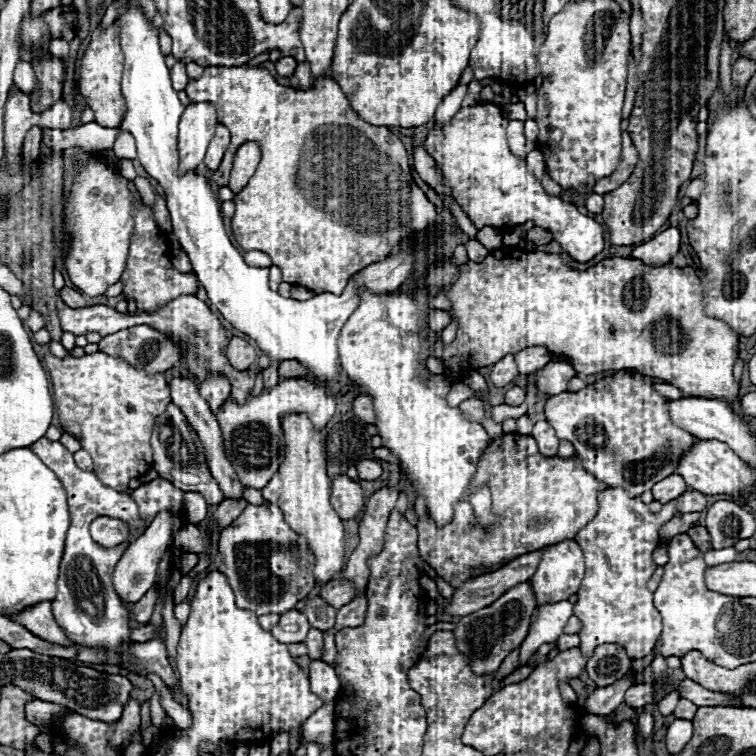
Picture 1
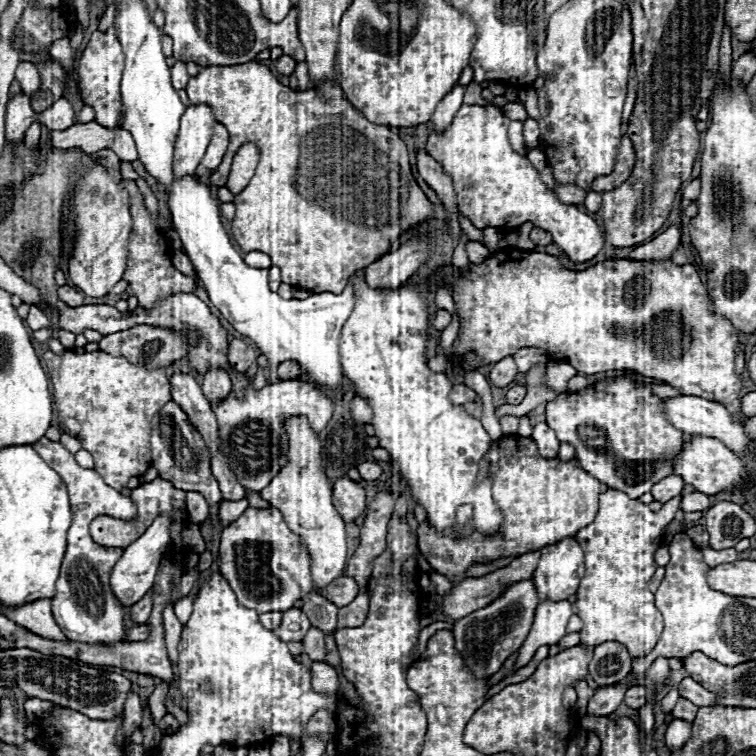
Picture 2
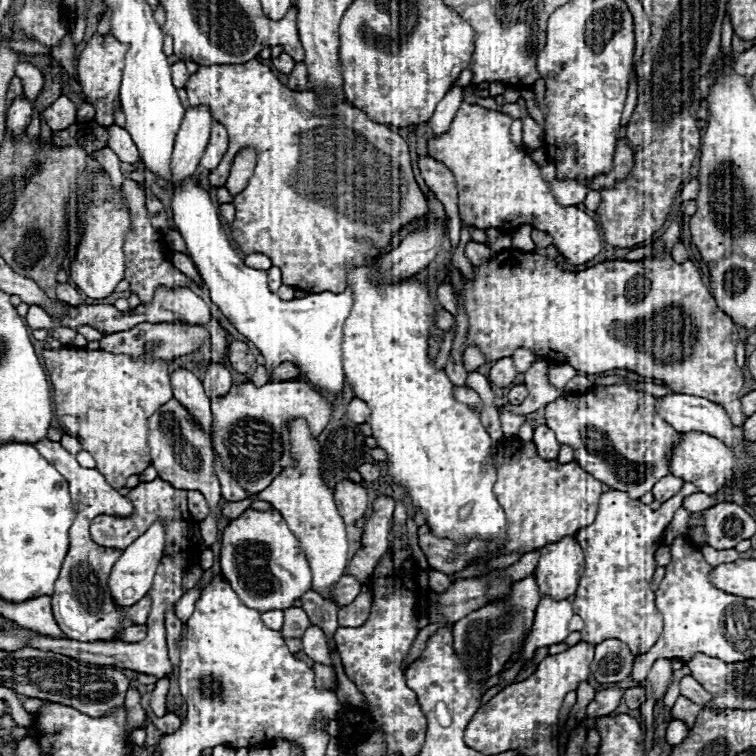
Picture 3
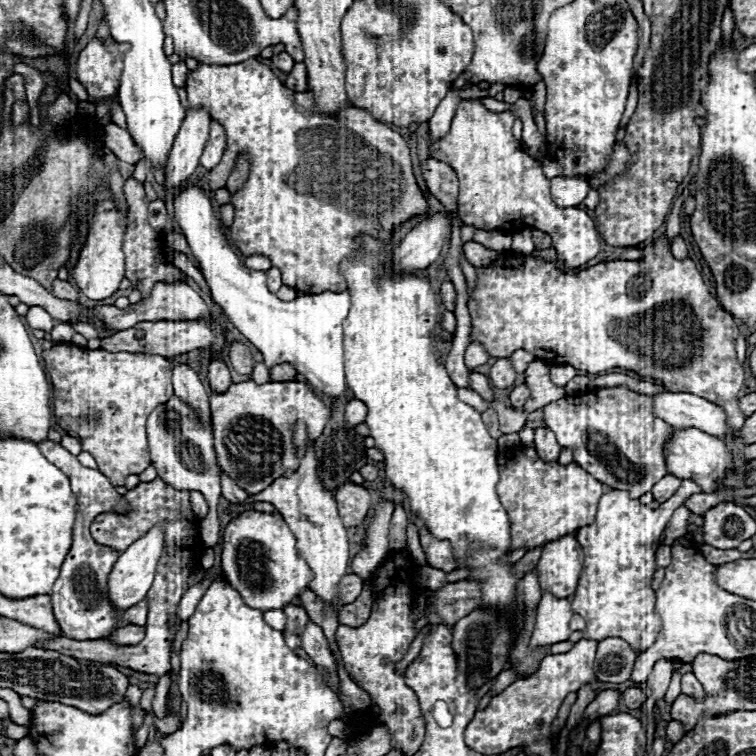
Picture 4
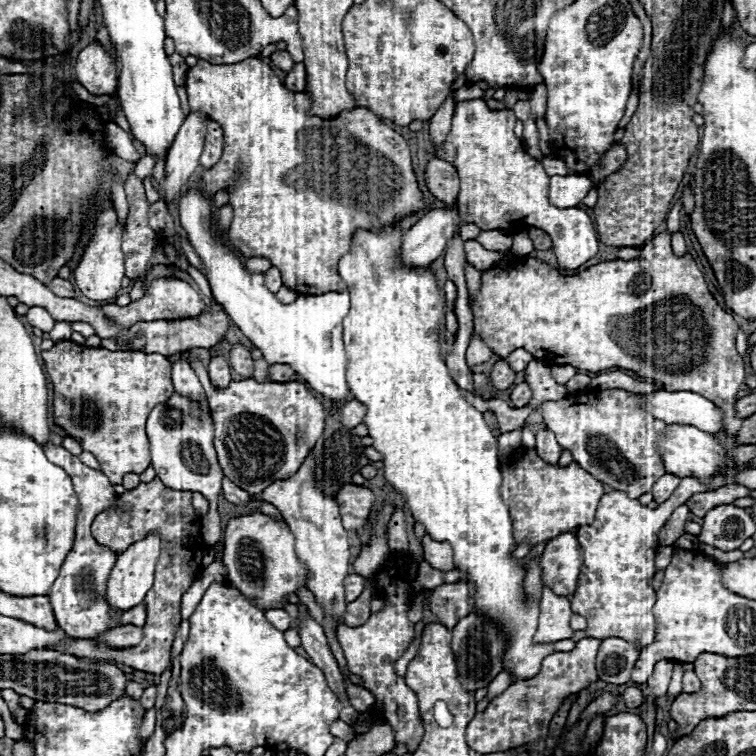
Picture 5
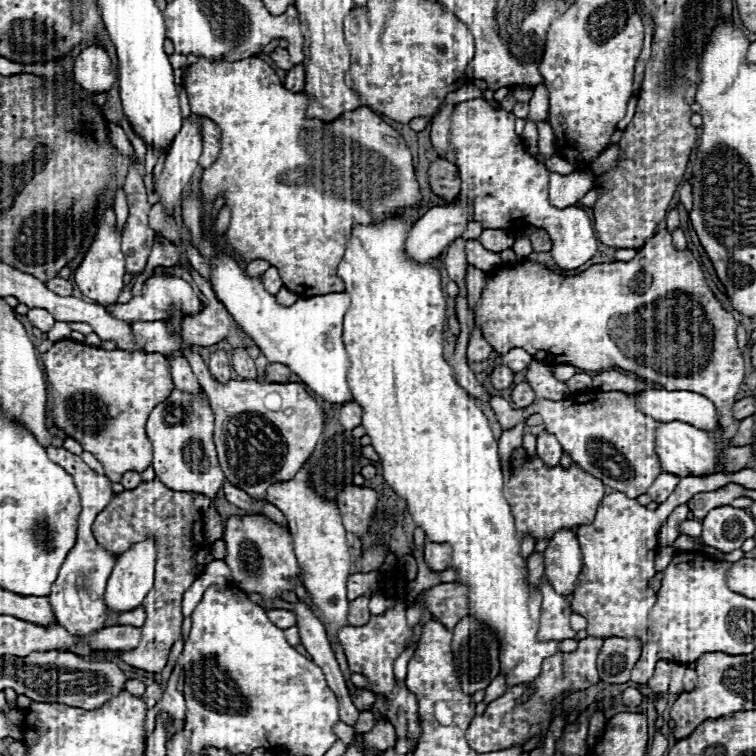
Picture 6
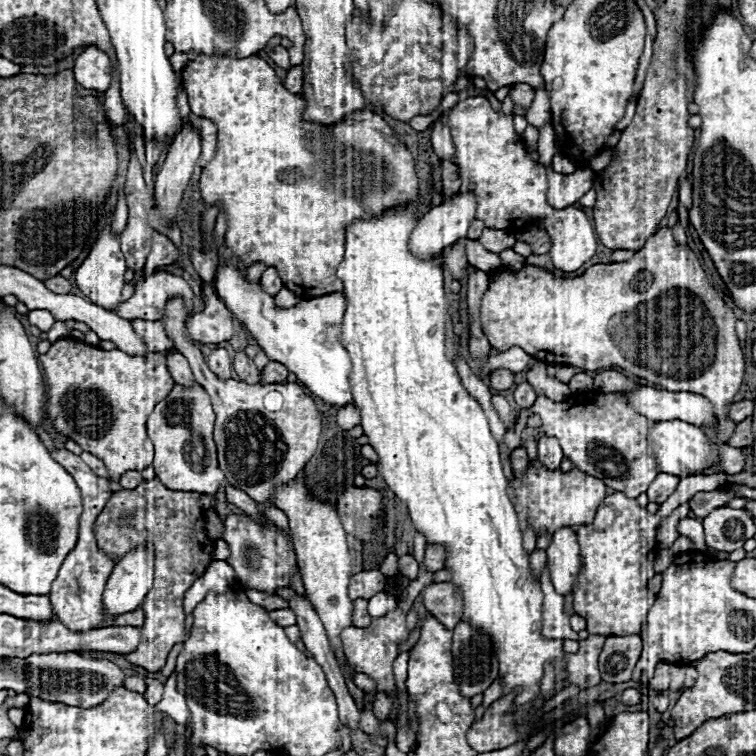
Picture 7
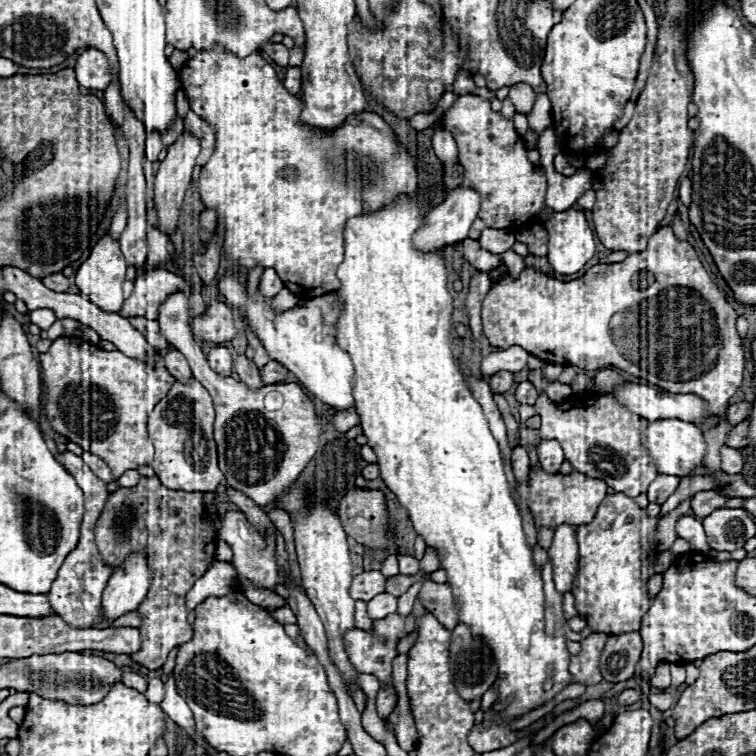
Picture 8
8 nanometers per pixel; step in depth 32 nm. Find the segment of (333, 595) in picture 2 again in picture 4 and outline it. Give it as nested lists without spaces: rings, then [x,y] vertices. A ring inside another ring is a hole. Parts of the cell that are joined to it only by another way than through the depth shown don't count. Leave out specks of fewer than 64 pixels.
[[[348,574],[348,576],[344,576],[342,582],[340,582],[342,596],[344,596],[342,602],[344,602],[344,604],[354,602],[354,600],[360,596],[360,592],[364,590],[364,584],[366,584],[366,580],[362,580],[362,578],[356,576],[356,574]]]

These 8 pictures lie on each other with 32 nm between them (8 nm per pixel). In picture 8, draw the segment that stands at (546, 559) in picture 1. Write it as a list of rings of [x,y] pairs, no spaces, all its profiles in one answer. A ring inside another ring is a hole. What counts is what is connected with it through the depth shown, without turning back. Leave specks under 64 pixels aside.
[[[560,524],[554,530],[552,546],[548,548],[548,556],[554,564],[554,584],[560,594],[570,592],[574,576],[576,576],[576,562],[578,562],[578,546],[576,546],[576,530],[570,524]]]

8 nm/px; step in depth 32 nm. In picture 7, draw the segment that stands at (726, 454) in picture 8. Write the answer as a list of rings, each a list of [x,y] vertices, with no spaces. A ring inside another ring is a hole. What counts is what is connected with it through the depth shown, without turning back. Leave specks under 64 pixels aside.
[[[726,444],[720,446],[720,468],[724,474],[738,474],[744,468],[748,448],[728,448]]]

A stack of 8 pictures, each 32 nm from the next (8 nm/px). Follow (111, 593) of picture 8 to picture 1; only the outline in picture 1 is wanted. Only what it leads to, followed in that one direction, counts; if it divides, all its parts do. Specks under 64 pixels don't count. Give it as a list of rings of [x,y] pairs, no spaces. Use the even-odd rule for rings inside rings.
[[[160,512],[152,524],[144,530],[144,534],[140,538],[136,538],[124,552],[124,556],[118,560],[116,568],[114,568],[114,574],[112,574],[112,584],[114,584],[114,590],[116,594],[120,596],[120,600],[124,604],[134,604],[138,602],[152,586],[154,586],[154,578],[156,578],[156,570],[158,570],[158,564],[160,564],[160,558],[162,554],[166,552],[166,548],[172,544],[172,532],[176,528],[182,528],[186,526],[186,520],[184,518],[176,518],[168,512]]]

